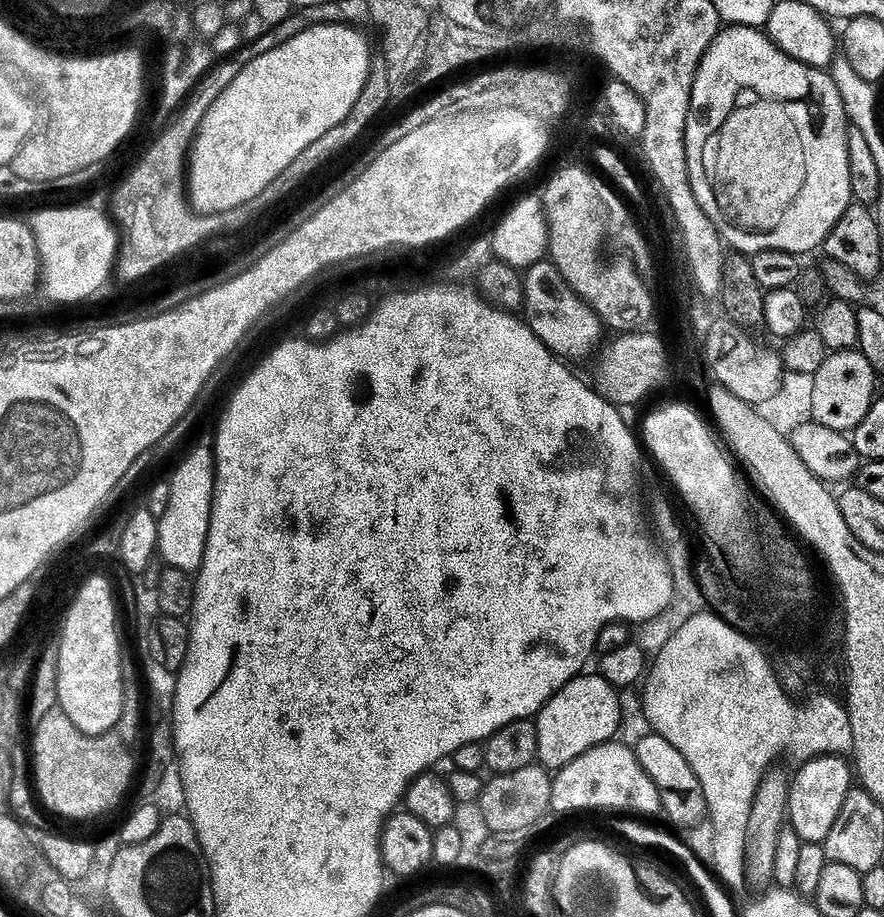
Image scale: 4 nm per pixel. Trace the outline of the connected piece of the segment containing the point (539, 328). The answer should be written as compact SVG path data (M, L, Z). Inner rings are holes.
M543 260L528 268L523 275L522 318L532 333L563 360L573 362L588 355L602 336L601 317L571 289L550 260Z

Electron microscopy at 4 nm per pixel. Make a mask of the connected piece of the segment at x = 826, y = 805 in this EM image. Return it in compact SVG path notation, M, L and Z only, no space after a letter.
M817 756L801 768L804 769L797 776L791 777L792 789L788 799L787 823L803 843L823 844L842 814L847 795L854 788L854 768L843 756Z

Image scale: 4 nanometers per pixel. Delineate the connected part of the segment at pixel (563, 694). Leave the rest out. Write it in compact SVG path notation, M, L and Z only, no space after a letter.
M581 674L574 677L565 688L555 692L548 705L542 709L539 716L535 717L534 723L538 730L536 755L539 763L548 770L562 769L570 762L574 762L574 758L582 758L582 754L617 739L616 731L620 728L621 693L612 687L603 674L588 675Z

